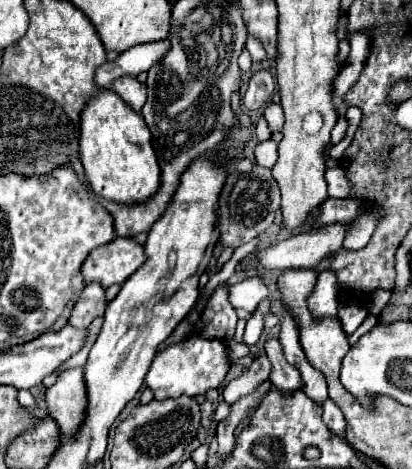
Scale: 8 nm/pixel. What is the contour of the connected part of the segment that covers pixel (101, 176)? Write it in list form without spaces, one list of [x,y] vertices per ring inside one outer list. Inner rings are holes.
[[[98,90],[80,112],[80,160],[86,170],[86,178],[92,190],[108,200],[120,204],[134,204],[148,200],[160,188],[160,166],[152,148],[152,134],[146,128],[140,112],[134,112],[116,92]]]

